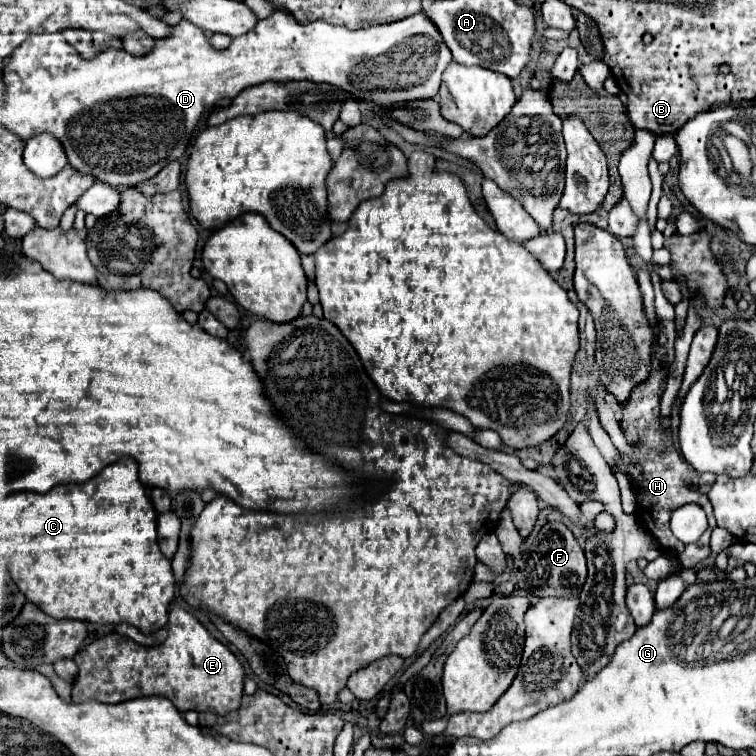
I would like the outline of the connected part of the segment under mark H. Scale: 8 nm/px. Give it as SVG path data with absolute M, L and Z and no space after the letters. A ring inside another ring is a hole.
M653 341L653 351L651 351L651 373L649 377L639 383L631 393L631 399L627 399L627 403L621 405L623 411L623 419L619 421L619 427L629 443L629 447L633 449L635 461L629 455L619 453L615 467L629 479L631 489L637 497L637 509L635 515L639 517L639 521L643 523L643 527L659 541L661 549L669 555L675 557L685 569L693 569L699 561L709 557L709 535L715 529L715 517L713 517L713 509L711 503L707 499L705 493L699 491L699 473L677 453L673 441L671 441L671 429L661 431L661 397L665 391L665 369L661 359L657 357L657 343ZM685 481L689 481L693 487L685 487ZM685 503L699 503L707 517L709 517L709 529L701 535L699 541L685 545L681 543L669 529L669 517L671 511L685 505Z

